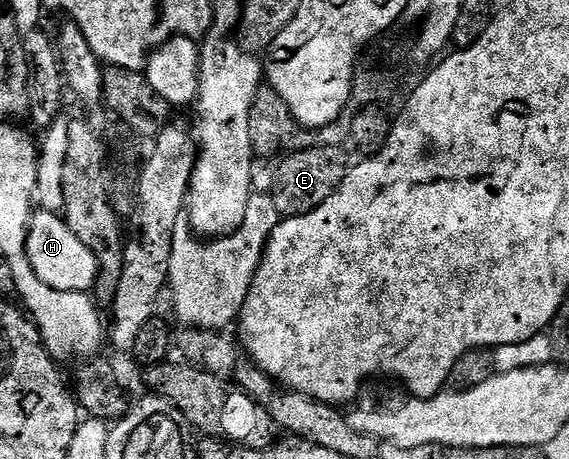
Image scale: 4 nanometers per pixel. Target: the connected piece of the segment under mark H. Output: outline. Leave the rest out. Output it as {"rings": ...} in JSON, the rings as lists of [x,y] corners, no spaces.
{"rings":[[[33,212],[32,222],[28,225],[28,258],[38,279],[58,291],[88,293],[96,284],[96,276],[100,274],[90,247],[86,247],[86,243],[82,243],[82,239],[70,231],[59,212]]]}

